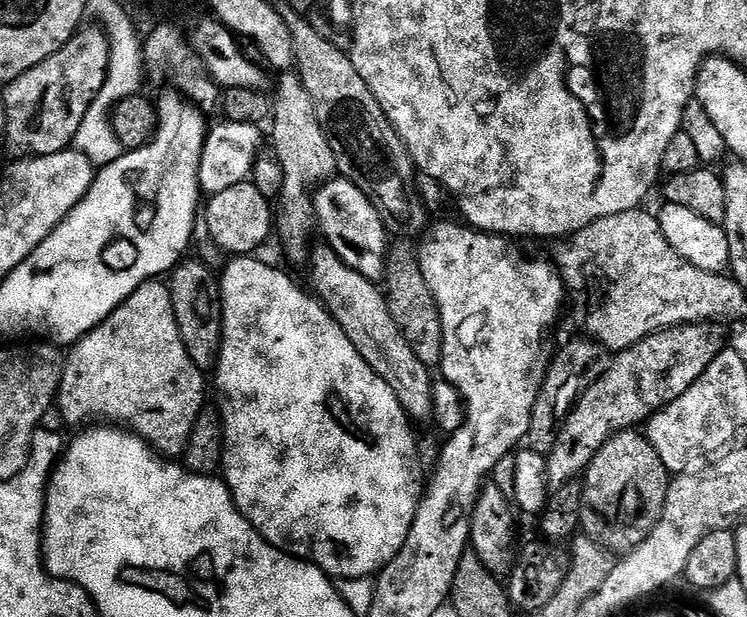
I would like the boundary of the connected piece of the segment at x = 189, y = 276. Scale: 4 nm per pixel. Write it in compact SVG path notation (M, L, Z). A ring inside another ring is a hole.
M188 260L179 263L171 271L170 278L172 280L168 282L168 289L171 296L172 316L179 328L183 345L186 346L191 361L201 372L209 373L215 369L216 361L219 359L219 346L223 335L222 306L219 301L214 302L215 281L211 281L212 278L204 265Z

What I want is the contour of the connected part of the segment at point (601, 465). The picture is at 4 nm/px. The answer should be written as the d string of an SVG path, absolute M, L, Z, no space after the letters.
M636 430L619 431L609 437L608 441L595 451L590 465L586 469L588 476L588 503L586 508L597 515L592 520L592 528L599 528L595 539L605 545L613 544L616 548L631 550L647 540L656 524L661 521L661 516L666 502L670 473L663 464L658 450L648 440L646 435Z

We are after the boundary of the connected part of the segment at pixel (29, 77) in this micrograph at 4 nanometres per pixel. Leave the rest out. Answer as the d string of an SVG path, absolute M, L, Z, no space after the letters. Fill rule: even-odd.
M78 32L57 54L12 80L16 84L16 116L7 116L7 125L2 130L10 157L25 159L67 149L100 90L100 76L106 72L107 60L107 41L103 35L83 36ZM83 70L88 74L98 73L97 77L86 79Z

